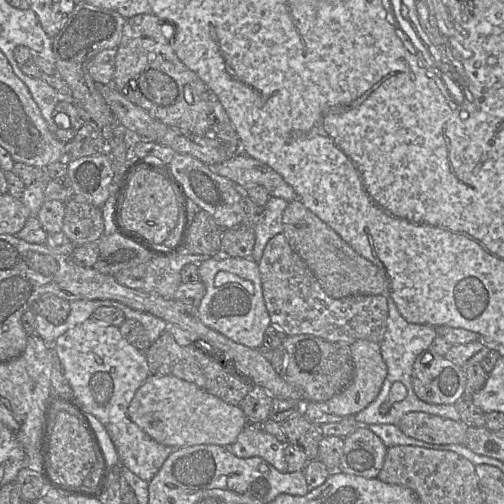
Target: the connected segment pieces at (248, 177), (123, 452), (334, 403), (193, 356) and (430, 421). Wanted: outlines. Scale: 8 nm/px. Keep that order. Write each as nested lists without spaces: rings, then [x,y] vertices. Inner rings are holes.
[[[242,151],[221,163],[208,166],[214,173],[233,181],[240,189],[261,185],[269,196],[283,198],[287,202],[297,199],[293,187],[279,173]]]
[[[128,416],[105,426],[116,447],[120,463],[148,483],[176,449],[153,440]]]
[[[357,340],[350,345],[354,362],[351,383],[340,393],[328,400],[329,410],[342,417],[355,416],[374,401],[387,377],[380,343]]]
[[[164,331],[145,353],[150,375],[171,375],[196,384],[201,389],[213,394],[226,403],[238,405],[252,387],[252,383],[236,375],[228,365],[224,365],[192,344],[179,345],[173,336]]]
[[[425,412],[405,414],[398,427],[408,437],[430,444],[442,445],[463,445],[468,428],[462,421],[454,421]]]

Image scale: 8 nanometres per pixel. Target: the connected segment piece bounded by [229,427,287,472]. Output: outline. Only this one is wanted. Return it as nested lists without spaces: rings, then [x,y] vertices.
[[[244,427],[229,450],[239,458],[261,457],[279,472],[287,471],[284,444],[267,432]]]

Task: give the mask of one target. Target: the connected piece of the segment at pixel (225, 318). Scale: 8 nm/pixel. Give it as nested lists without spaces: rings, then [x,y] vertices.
[[[224,254],[210,256],[198,265],[205,294],[196,310],[202,323],[232,341],[256,349],[262,345],[266,328],[271,324],[261,284],[258,263],[249,258]]]

